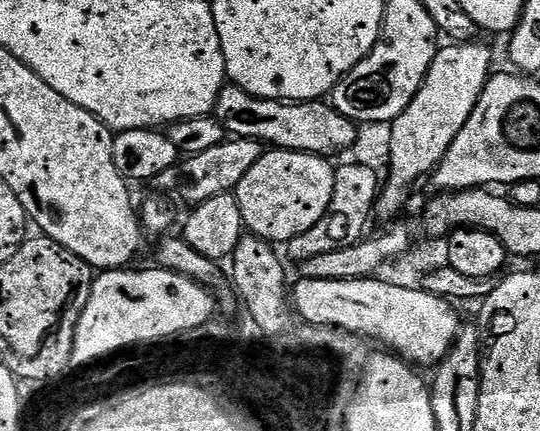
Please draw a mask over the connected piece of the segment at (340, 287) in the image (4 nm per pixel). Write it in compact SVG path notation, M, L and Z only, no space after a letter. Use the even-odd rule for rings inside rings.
M375 276L352 280L308 280L299 277L297 281L292 286L292 305L305 325L334 325L366 340L375 338L386 345L383 347L419 367L437 367L449 356L458 338L460 321L457 312L450 307L453 306L451 299L441 298L426 289L396 288Z

